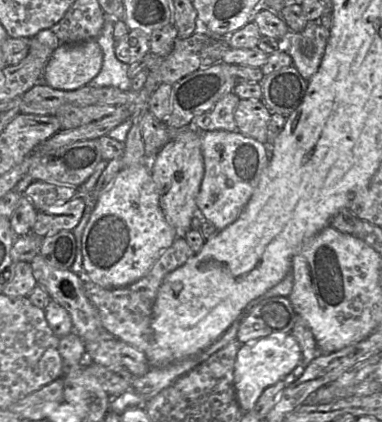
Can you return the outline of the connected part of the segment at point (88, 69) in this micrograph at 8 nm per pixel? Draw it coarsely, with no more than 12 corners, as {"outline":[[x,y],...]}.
{"outline":[[96,40],[58,47],[43,81],[55,90],[87,86],[100,72]]}

